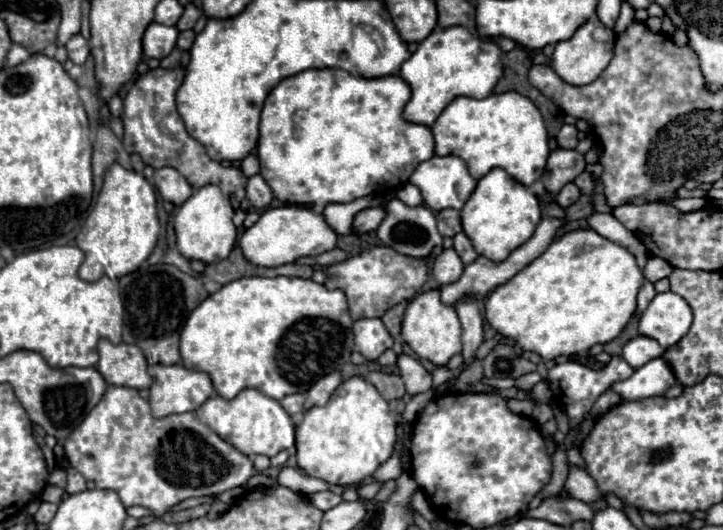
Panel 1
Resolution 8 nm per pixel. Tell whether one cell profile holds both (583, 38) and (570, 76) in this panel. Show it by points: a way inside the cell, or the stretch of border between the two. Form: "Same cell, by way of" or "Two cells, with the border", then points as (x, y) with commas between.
Same cell, by way of (565, 71)

